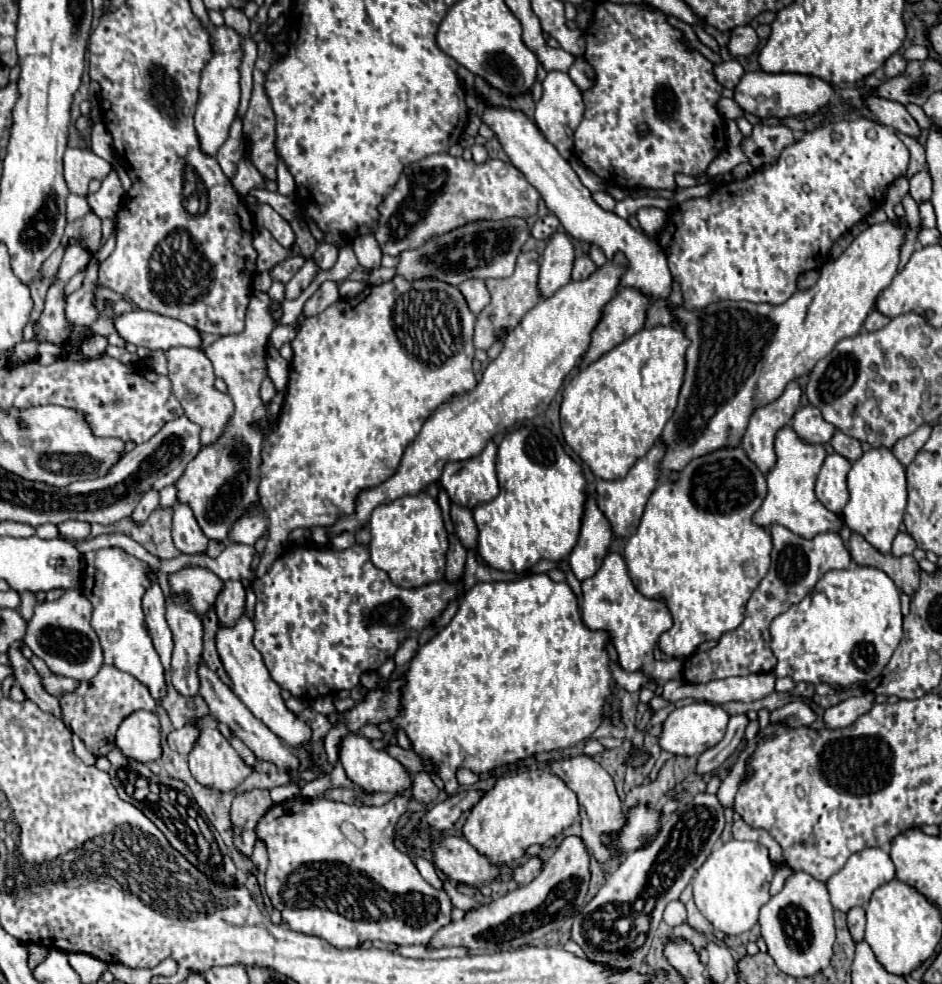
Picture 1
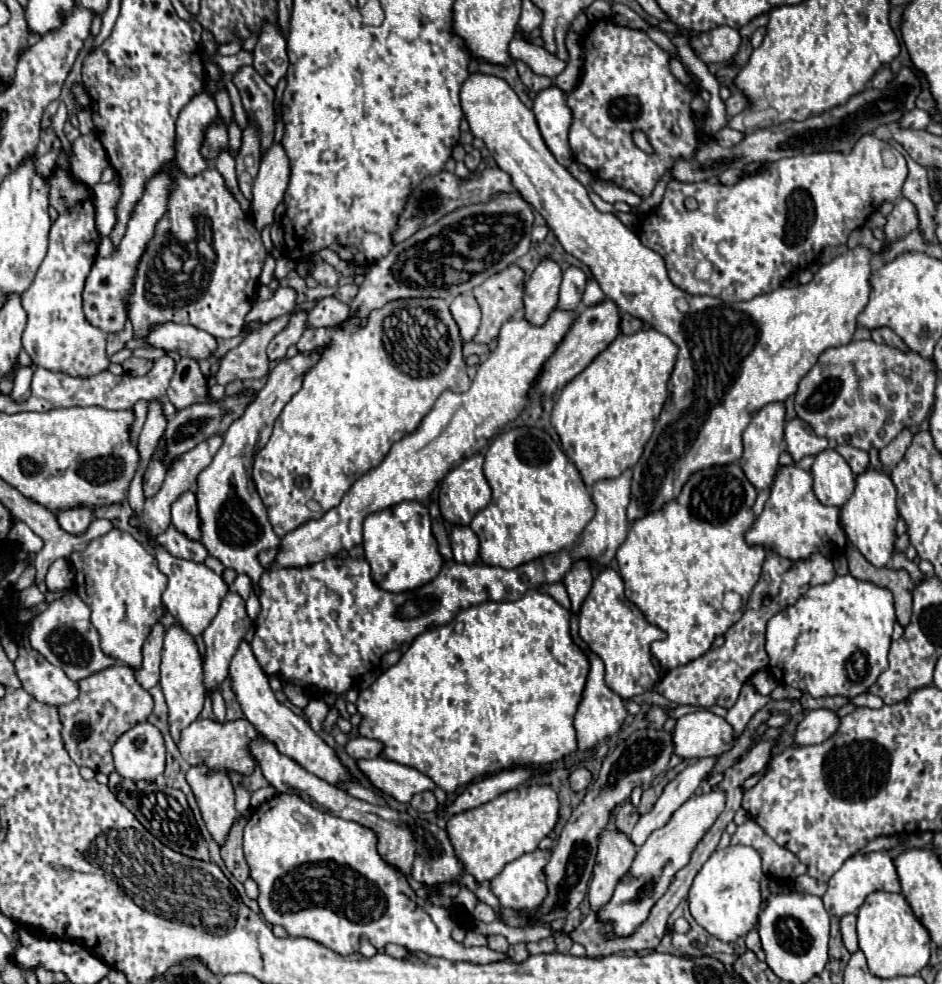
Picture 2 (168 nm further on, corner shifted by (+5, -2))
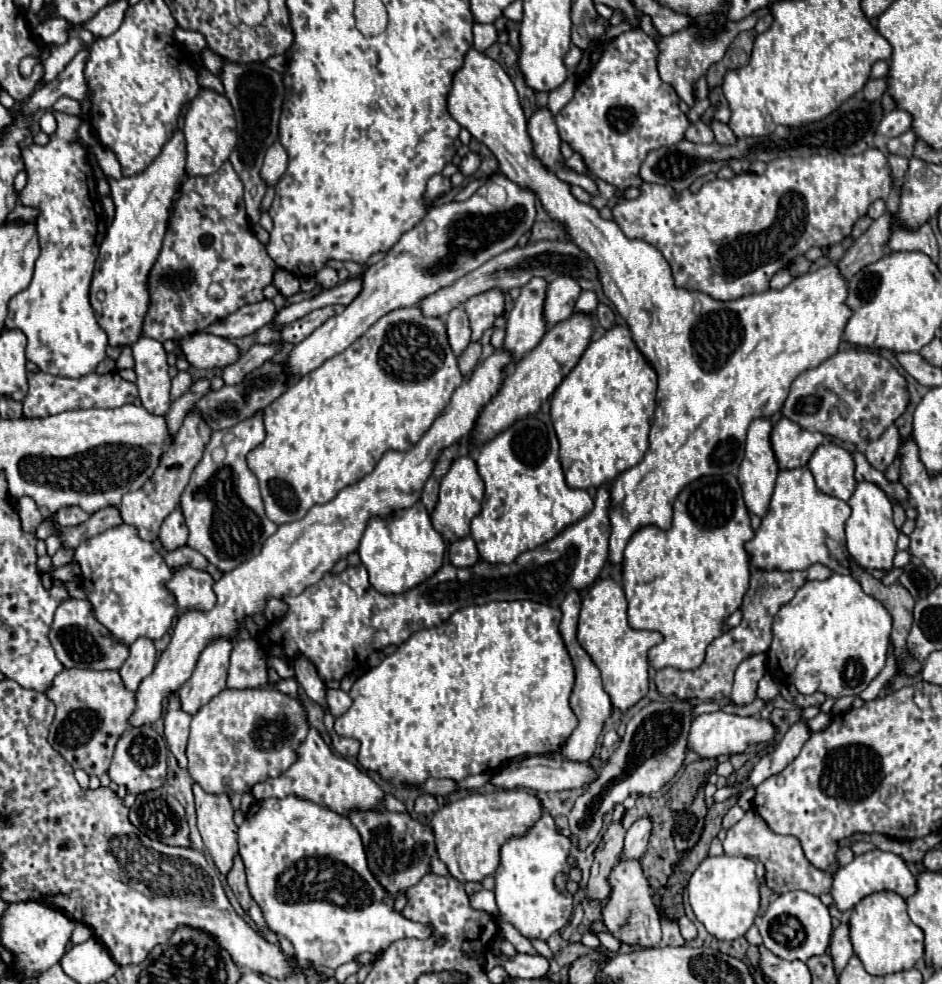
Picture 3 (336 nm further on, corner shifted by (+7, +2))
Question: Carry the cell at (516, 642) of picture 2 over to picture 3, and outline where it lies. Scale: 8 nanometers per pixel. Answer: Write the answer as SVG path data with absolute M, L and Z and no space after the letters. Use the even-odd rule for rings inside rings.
M492 601L486 605L472 605L458 609L447 622L438 627L422 629L410 635L406 643L402 643L392 655L388 655L378 667L370 669L366 675L362 675L350 689L352 707L334 721L334 731L342 737L356 737L360 741L360 753L358 761L364 769L378 771L384 779L388 779L394 785L414 785L422 783L428 777L434 779L452 779L462 781L468 775L476 773L492 773L500 767L500 763L514 759L514 757L526 757L526 755L548 755L562 749L570 733L576 729L578 719L572 713L568 699L574 687L574 665L566 651L566 645L560 637L558 625L562 619L562 611L558 607L534 603L534 601Z

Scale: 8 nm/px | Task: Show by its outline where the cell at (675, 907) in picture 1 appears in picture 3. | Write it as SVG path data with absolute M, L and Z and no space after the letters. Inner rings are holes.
M680 917L678 919L678 927L680 927L680 933L682 933L682 937L686 941L692 941L696 937L696 927L694 927L694 923L688 917Z

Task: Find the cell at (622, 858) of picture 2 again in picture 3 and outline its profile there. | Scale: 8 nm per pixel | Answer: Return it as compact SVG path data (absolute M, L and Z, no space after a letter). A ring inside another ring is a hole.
M620 857L608 875L608 885L610 885L608 903L600 907L600 915L608 931L622 943L636 943L640 947L656 947L662 937L660 915L652 903L652 895L648 893L648 881L642 873L640 861Z

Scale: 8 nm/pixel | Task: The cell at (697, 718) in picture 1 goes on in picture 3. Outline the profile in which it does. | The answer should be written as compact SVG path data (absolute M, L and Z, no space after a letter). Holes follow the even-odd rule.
M716 711L716 713L698 715L698 717L692 719L690 733L688 733L688 747L694 753L698 753L700 757L718 759L718 757L728 757L728 755L742 753L750 743L772 741L774 735L776 735L776 729L768 719L740 717L740 715L730 715L730 713L724 713L724 711Z

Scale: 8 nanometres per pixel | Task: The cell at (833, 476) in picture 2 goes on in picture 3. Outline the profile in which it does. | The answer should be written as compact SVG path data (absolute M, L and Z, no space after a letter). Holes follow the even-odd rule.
M834 443L820 445L810 457L808 469L812 471L822 493L838 497L842 501L848 501L854 493L854 461L846 449Z

